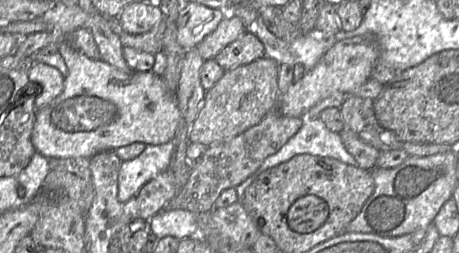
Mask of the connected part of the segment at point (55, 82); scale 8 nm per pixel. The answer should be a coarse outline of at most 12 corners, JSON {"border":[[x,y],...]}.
{"border":[[35,62],[29,81],[40,84],[36,113],[64,89],[65,77],[55,67]]}

